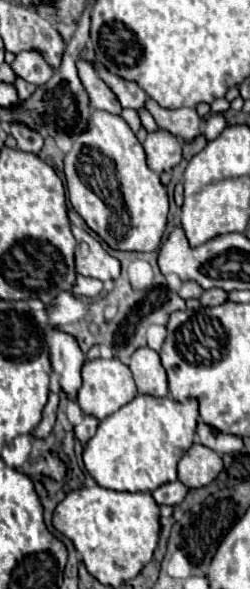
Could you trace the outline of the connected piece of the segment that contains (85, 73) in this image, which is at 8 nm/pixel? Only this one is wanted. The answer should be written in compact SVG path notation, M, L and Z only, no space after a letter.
M79 59L79 61L77 61L77 69L79 69L81 83L83 83L83 87L85 87L87 93L89 93L91 107L93 107L93 109L103 109L103 111L109 111L109 113L121 113L121 105L117 103L117 97L115 97L113 91L109 91L109 87L97 77L95 69L93 69L85 59Z

